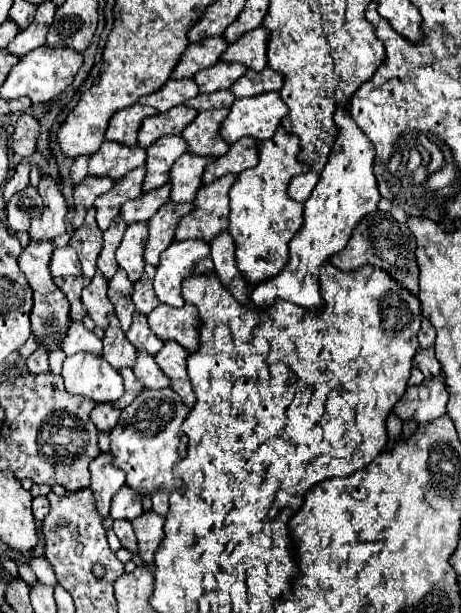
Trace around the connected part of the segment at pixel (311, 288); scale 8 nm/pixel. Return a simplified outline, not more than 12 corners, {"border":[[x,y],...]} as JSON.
{"border":[[336,112],[340,134],[280,276],[250,294],[324,306],[320,266],[378,210],[374,146]]}

